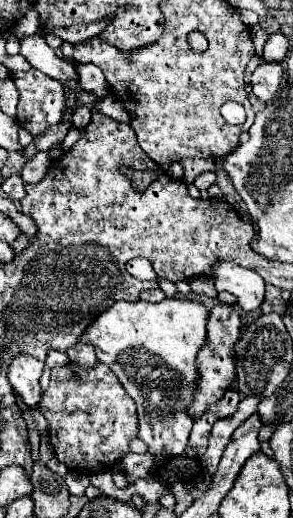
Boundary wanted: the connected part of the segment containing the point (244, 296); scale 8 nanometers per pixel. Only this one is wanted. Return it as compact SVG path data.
M215 261L211 269L217 291L229 291L237 297L243 311L255 311L263 303L265 281L253 271L229 261Z

